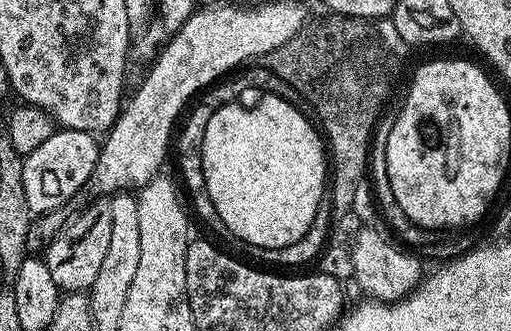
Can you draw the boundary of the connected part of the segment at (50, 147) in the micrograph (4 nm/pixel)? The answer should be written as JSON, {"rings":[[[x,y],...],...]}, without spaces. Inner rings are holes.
{"rings":[[[62,128],[56,129],[55,134],[53,136],[49,136],[49,140],[45,140],[45,144],[41,144],[41,148],[33,148],[33,152],[29,155],[26,155],[23,159],[23,179],[25,180],[25,200],[29,200],[29,208],[31,209],[32,215],[42,216],[45,214],[54,214],[56,212],[62,211],[64,208],[63,205],[66,204],[67,201],[70,200],[71,197],[74,196],[75,193],[78,192],[79,189],[86,187],[88,183],[91,181],[91,173],[93,172],[93,168],[97,164],[97,160],[99,159],[99,147],[100,143],[95,142],[96,135],[94,133],[85,131],[85,130],[64,130]]]}

